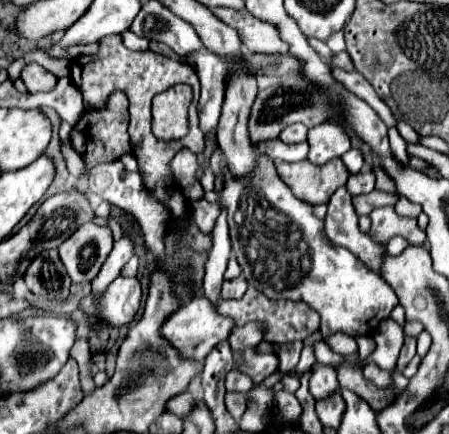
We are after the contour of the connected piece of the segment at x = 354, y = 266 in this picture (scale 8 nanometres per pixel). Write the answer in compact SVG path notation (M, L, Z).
M257 155L251 173L247 175L229 175L223 183L221 191L213 191L207 195L209 199L223 203L227 211L227 223L233 243L233 253L243 269L243 277L247 283L263 291L271 299L293 299L305 301L321 315L321 333L323 337L343 331L351 337L355 335L371 335L377 331L377 325L389 317L391 309L399 305L399 297L389 283L385 283L373 271L367 271L351 251L345 247L333 245L323 229L323 221L315 217L313 205L301 201L293 195L293 191L279 177L275 163L267 155Z

